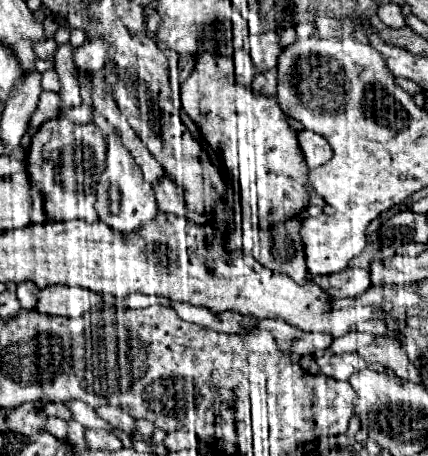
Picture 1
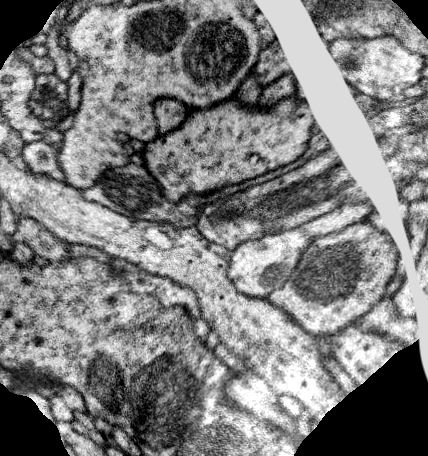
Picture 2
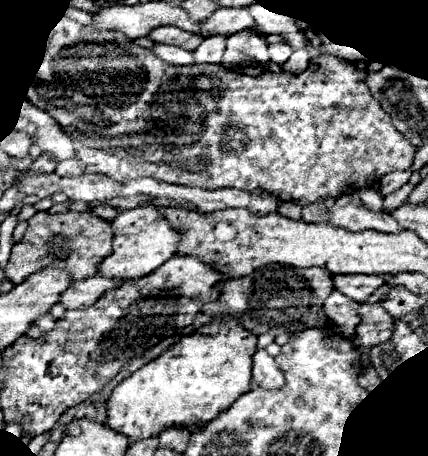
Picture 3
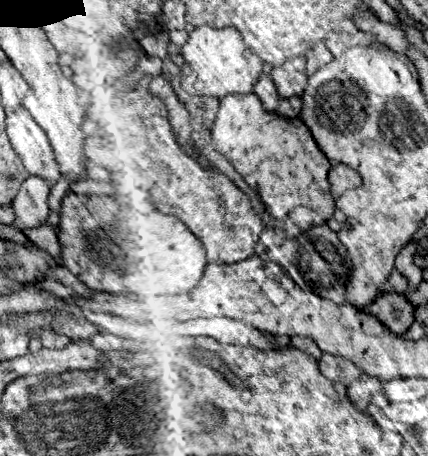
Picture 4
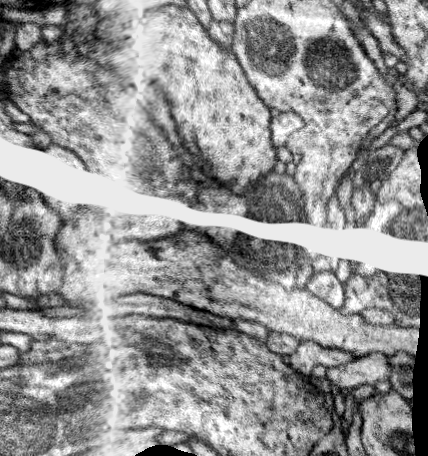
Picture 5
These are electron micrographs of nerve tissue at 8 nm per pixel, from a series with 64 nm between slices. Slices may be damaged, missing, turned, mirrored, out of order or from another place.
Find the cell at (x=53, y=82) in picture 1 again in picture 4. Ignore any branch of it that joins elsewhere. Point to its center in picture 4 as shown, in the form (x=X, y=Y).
(x=99, y=151)

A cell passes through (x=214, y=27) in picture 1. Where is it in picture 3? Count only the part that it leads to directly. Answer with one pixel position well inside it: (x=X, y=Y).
(x=89, y=452)

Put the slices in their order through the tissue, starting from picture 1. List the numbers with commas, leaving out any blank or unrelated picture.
1, 2, 4, 5, 3

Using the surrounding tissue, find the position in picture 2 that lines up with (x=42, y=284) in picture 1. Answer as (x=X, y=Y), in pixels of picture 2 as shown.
(x=274, y=393)

